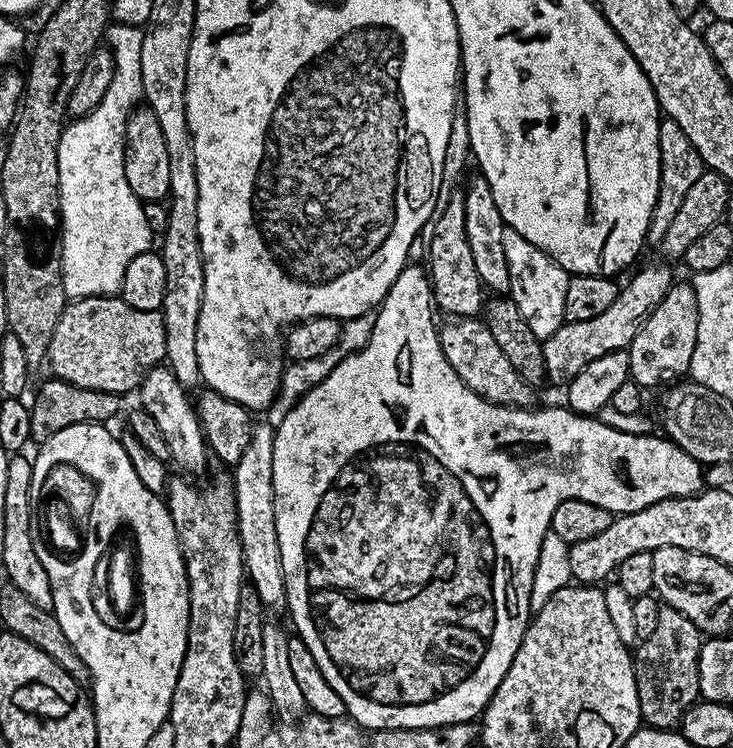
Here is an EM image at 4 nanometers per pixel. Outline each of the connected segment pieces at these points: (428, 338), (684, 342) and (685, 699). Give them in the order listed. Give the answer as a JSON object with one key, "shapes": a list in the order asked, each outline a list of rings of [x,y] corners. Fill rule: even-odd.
{"shapes":[[[[409,262],[409,263],[407,263],[407,264],[405,264],[405,265],[404,265],[404,268],[403,268],[403,270],[402,270],[402,271],[401,271],[401,272],[400,272],[400,273],[399,273],[399,274],[398,274],[398,278],[397,278],[397,279],[396,279],[396,280],[395,280],[395,281],[394,281],[394,283],[393,283],[393,284],[392,284],[392,288],[391,288],[391,290],[390,290],[390,291],[389,291],[389,292],[388,292],[388,293],[387,293],[387,294],[386,294],[386,298],[385,298],[385,299],[384,299],[384,302],[383,302],[383,304],[381,304],[381,305],[380,305],[380,307],[379,307],[379,309],[378,309],[378,311],[377,311],[377,312],[376,312],[376,321],[375,321],[375,322],[374,322],[374,334],[370,334],[370,342],[366,342],[366,346],[362,346],[362,350],[358,350],[358,351],[357,351],[357,352],[355,352],[355,353],[354,353],[354,354],[350,354],[350,355],[349,355],[349,356],[346,356],[346,357],[344,357],[344,359],[343,359],[343,360],[341,360],[341,361],[340,361],[340,363],[339,363],[339,364],[336,364],[336,365],[335,365],[335,366],[334,366],[334,370],[330,370],[330,374],[326,374],[326,378],[322,378],[322,382],[318,382],[318,386],[314,386],[314,387],[313,387],[313,388],[311,388],[311,390],[310,390],[310,391],[309,391],[309,392],[308,392],[308,393],[306,393],[306,394],[305,394],[305,395],[304,395],[304,397],[303,397],[303,398],[302,398],[302,399],[300,399],[300,400],[299,400],[299,401],[298,401],[298,402],[297,402],[297,403],[296,403],[296,405],[295,405],[295,406],[294,406],[294,410],[290,410],[290,414],[286,414],[286,418],[282,418],[282,426],[278,426],[278,427],[277,427],[277,428],[275,428],[275,429],[274,429],[274,431],[275,431],[275,433],[276,433],[276,437],[275,437],[275,438],[274,438],[274,446],[275,446],[275,447],[276,447],[276,481],[275,481],[275,482],[274,482],[274,506],[275,506],[275,507],[276,507],[276,521],[277,521],[277,522],[278,522],[278,546],[279,546],[279,547],[280,547],[280,549],[281,549],[281,550],[282,550],[282,570],[283,570],[283,571],[284,571],[284,577],[285,577],[285,578],[286,578],[286,594],[287,594],[287,595],[288,595],[288,606],[287,606],[287,611],[288,611],[288,612],[289,612],[289,613],[291,613],[291,612],[292,612],[292,620],[293,620],[293,622],[294,622],[294,623],[296,623],[296,628],[294,628],[294,632],[295,632],[295,635],[297,635],[297,636],[299,636],[299,638],[300,638],[300,640],[301,640],[301,641],[302,641],[302,642],[306,642],[306,646],[307,646],[307,647],[308,647],[308,649],[309,649],[309,650],[310,650],[310,654],[314,654],[314,662],[318,662],[318,667],[319,667],[319,668],[321,668],[321,669],[322,669],[322,674],[326,674],[326,682],[330,682],[330,686],[334,686],[334,690],[338,690],[338,698],[342,698],[342,702],[343,702],[343,703],[344,703],[344,711],[345,711],[345,713],[347,713],[347,715],[348,715],[348,716],[349,716],[349,717],[351,717],[351,719],[353,719],[353,720],[355,720],[355,721],[356,721],[356,723],[357,723],[357,724],[359,724],[359,725],[360,725],[360,727],[361,727],[361,728],[363,728],[363,729],[365,729],[365,730],[375,730],[375,729],[378,729],[378,728],[433,728],[433,727],[434,727],[434,726],[446,726],[446,725],[447,725],[447,724],[453,724],[453,723],[454,723],[454,722],[466,722],[466,721],[467,721],[467,720],[471,720],[471,721],[475,721],[475,720],[476,720],[476,719],[477,719],[477,717],[479,717],[479,716],[480,716],[480,715],[481,715],[481,713],[483,713],[483,711],[484,711],[484,707],[485,707],[485,706],[487,706],[487,705],[488,705],[488,703],[489,703],[489,702],[490,702],[490,698],[491,698],[491,697],[492,697],[492,695],[493,695],[493,694],[494,694],[494,690],[498,690],[498,686],[499,686],[499,685],[500,685],[500,683],[501,683],[501,682],[502,682],[502,678],[503,678],[503,677],[504,677],[504,675],[505,675],[505,674],[506,674],[506,670],[510,670],[510,662],[514,662],[514,654],[518,654],[518,646],[519,646],[519,645],[520,645],[520,643],[521,643],[521,642],[522,642],[522,638],[523,638],[523,637],[524,637],[524,631],[525,631],[525,630],[526,630],[526,629],[527,629],[527,628],[528,628],[528,621],[529,621],[529,619],[530,619],[530,590],[531,590],[531,589],[532,589],[532,583],[533,583],[533,582],[534,582],[534,570],[535,570],[535,569],[536,569],[536,567],[537,567],[537,566],[538,566],[538,550],[542,550],[542,538],[543,538],[543,537],[544,537],[544,536],[545,536],[545,534],[546,534],[546,533],[548,533],[548,532],[549,532],[549,531],[550,531],[550,529],[551,529],[551,527],[552,527],[552,515],[553,515],[553,514],[554,514],[554,510],[558,510],[558,506],[559,506],[559,505],[560,505],[560,504],[561,504],[561,503],[562,503],[562,502],[566,502],[566,501],[567,501],[567,500],[581,500],[581,501],[582,501],[582,502],[594,502],[594,506],[602,506],[602,507],[603,507],[603,508],[605,508],[605,510],[607,510],[607,512],[610,512],[610,513],[613,513],[613,514],[621,514],[621,513],[626,513],[626,512],[632,512],[632,511],[640,511],[640,510],[642,510],[642,509],[643,509],[643,508],[646,508],[646,507],[648,507],[648,506],[652,506],[652,505],[654,505],[654,504],[655,504],[655,503],[658,503],[658,502],[662,502],[662,501],[663,501],[663,500],[664,500],[664,499],[674,499],[674,498],[682,498],[682,497],[683,497],[683,496],[692,496],[692,495],[694,495],[694,494],[696,494],[696,493],[697,493],[697,492],[699,492],[699,491],[701,491],[701,489],[703,489],[703,488],[704,488],[704,487],[705,487],[705,473],[704,473],[704,472],[703,472],[703,471],[702,471],[702,465],[701,465],[701,463],[700,463],[700,461],[698,461],[698,460],[696,460],[696,459],[694,459],[694,457],[693,457],[693,456],[691,456],[691,455],[690,455],[690,454],[686,454],[686,450],[682,450],[682,449],[681,449],[681,448],[680,448],[680,447],[678,447],[678,446],[677,446],[677,445],[676,445],[676,444],[674,444],[674,443],[672,443],[672,441],[671,441],[671,440],[669,440],[669,439],[667,439],[667,438],[665,438],[665,437],[664,437],[664,436],[663,436],[663,435],[660,435],[660,436],[661,436],[661,437],[660,437],[660,436],[658,436],[658,434],[651,434],[651,435],[646,435],[646,436],[635,436],[635,435],[634,435],[634,434],[632,434],[632,433],[622,433],[622,432],[619,432],[619,431],[618,431],[618,430],[616,430],[616,429],[612,429],[612,428],[611,428],[611,427],[610,427],[610,426],[608,426],[608,425],[604,425],[604,424],[603,424],[603,423],[602,423],[602,422],[600,422],[600,421],[599,421],[599,420],[597,420],[597,419],[596,419],[596,418],[593,418],[593,417],[592,417],[592,416],[591,416],[591,415],[588,415],[588,414],[581,414],[581,413],[578,413],[578,412],[574,412],[574,411],[572,411],[572,409],[571,409],[571,408],[569,408],[569,407],[567,407],[567,406],[561,406],[561,408],[540,408],[540,409],[538,409],[538,408],[539,408],[539,407],[537,407],[537,408],[536,408],[536,409],[535,409],[535,410],[533,410],[533,409],[532,409],[532,408],[514,408],[514,407],[511,407],[511,406],[509,406],[509,405],[506,405],[506,404],[491,404],[491,402],[489,402],[489,400],[487,400],[487,399],[486,399],[486,398],[482,398],[482,397],[481,397],[481,396],[479,396],[479,395],[478,395],[478,394],[474,394],[474,390],[470,390],[470,386],[466,386],[466,385],[465,385],[465,384],[464,384],[464,383],[463,383],[463,382],[462,382],[462,378],[458,378],[458,374],[454,374],[454,366],[450,366],[450,362],[446,362],[446,354],[442,354],[442,346],[441,346],[441,345],[440,345],[440,334],[439,334],[439,331],[438,331],[438,324],[435,324],[435,322],[434,322],[434,321],[432,321],[432,312],[433,312],[433,313],[434,313],[434,301],[433,301],[433,298],[432,298],[432,285],[431,285],[431,283],[430,283],[430,280],[429,280],[429,277],[428,277],[428,276],[427,276],[427,275],[426,275],[426,272],[425,272],[425,269],[424,269],[424,268],[423,268],[423,267],[421,267],[421,265],[420,265],[420,264],[419,264],[419,263],[416,263],[416,262]]],[[[673,283],[662,302],[648,315],[648,320],[632,339],[628,354],[628,375],[641,388],[651,390],[659,384],[671,385],[689,371],[694,358],[694,346],[698,342],[698,298],[691,283]]],[[[662,606],[658,610],[654,634],[635,645],[632,658],[634,682],[638,686],[640,718],[647,727],[675,729],[693,704],[700,700],[698,658],[701,643],[702,633],[686,614]]]]}

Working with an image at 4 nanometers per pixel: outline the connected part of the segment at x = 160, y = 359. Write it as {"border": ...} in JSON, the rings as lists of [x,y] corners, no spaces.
{"border":[[[119,295],[81,296],[65,303],[62,318],[58,318],[58,326],[54,326],[54,338],[50,338],[47,367],[52,367],[51,375],[58,380],[65,380],[74,386],[82,386],[86,390],[102,390],[125,394],[139,389],[144,375],[152,368],[165,363],[166,326],[164,313],[161,311],[138,310],[121,299]]]}

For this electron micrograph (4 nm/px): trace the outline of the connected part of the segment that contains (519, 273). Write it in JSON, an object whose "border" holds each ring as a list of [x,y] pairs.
{"border":[[[504,228],[502,246],[506,249],[506,266],[510,266],[510,298],[514,306],[518,306],[518,314],[526,318],[526,326],[530,326],[536,336],[546,338],[554,334],[554,330],[565,323],[569,272],[513,228]]]}

